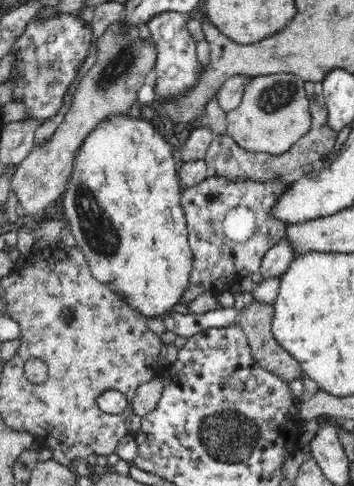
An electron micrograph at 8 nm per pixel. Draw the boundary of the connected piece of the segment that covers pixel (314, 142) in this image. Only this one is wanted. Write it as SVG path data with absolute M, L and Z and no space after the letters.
M324 125L319 129L310 129L296 144L293 144L286 152L282 154L268 154L266 152L252 152L242 148L230 135L214 136L206 150L204 163L206 168L214 170L216 177L224 177L228 180L248 179L248 181L266 181L278 180L280 176L292 174L295 168L302 167L304 164L317 164L323 157L330 155L334 142L336 142L337 132L334 129Z

